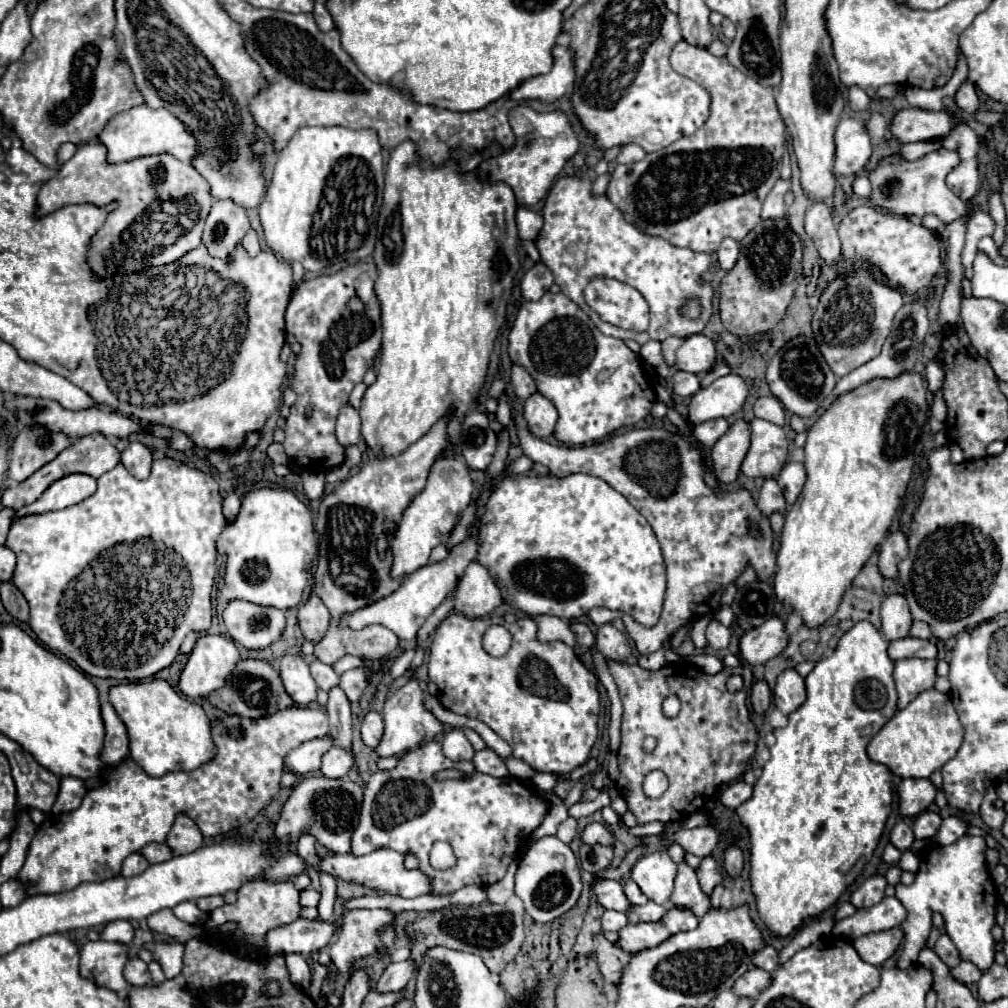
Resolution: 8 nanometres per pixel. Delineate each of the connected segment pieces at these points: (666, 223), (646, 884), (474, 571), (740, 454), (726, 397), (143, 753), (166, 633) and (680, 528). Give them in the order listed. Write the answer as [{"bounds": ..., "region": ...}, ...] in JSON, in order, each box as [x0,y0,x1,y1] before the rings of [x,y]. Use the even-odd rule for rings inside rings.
[{"bounds":[605,41,785,253],"region":[[[679,41],[671,53],[671,67],[711,93],[711,115],[707,123],[693,135],[681,137],[669,147],[649,153],[639,163],[617,165],[605,195],[639,231],[651,237],[663,237],[675,247],[713,253],[723,237],[741,241],[755,225],[761,223],[763,201],[781,175],[779,167],[785,145],[785,123],[775,103],[777,89],[759,85],[735,69],[725,57],[715,57],[707,49]]]},{"bounds":[631,851,677,905],"region":[[[655,851],[645,855],[633,869],[631,879],[639,889],[657,905],[667,905],[673,893],[673,879],[677,873],[677,863],[673,863],[667,851]]]},{"bounds":[455,561,503,617],"region":[[[479,561],[467,565],[455,591],[455,611],[467,617],[483,617],[503,603],[495,577]]]},{"bounds":[711,421,749,483],"region":[[[737,421],[711,449],[713,473],[719,483],[737,481],[747,449],[749,449],[749,425],[745,421]]]},{"bounds":[689,373,749,425],"region":[[[729,373],[719,377],[709,387],[699,389],[689,401],[689,421],[699,425],[717,417],[731,417],[737,413],[749,395],[749,385],[743,377]]]},{"bounds":[109,679,215,777],"region":[[[165,679],[119,683],[109,687],[109,701],[129,735],[129,757],[151,777],[169,771],[191,771],[215,755],[205,711],[177,693]]]},{"bounds":[5,457,227,681],"region":[[[165,457],[165,459],[153,461],[151,475],[149,475],[149,479],[145,479],[145,481],[137,481],[137,479],[135,479],[135,477],[121,465],[121,463],[119,463],[113,471],[107,471],[105,475],[101,475],[101,477],[97,479],[97,491],[95,491],[91,497],[83,499],[81,503],[71,505],[71,507],[67,507],[67,509],[59,509],[59,511],[33,513],[33,515],[25,515],[25,517],[15,517],[13,523],[11,523],[11,529],[9,529],[9,535],[7,535],[5,545],[17,555],[17,565],[15,565],[15,573],[13,573],[13,583],[23,591],[23,595],[25,595],[29,607],[31,607],[29,625],[31,625],[31,629],[35,631],[35,635],[37,635],[37,637],[39,637],[51,651],[57,651],[57,653],[65,655],[65,657],[67,657],[69,661],[73,661],[81,671],[85,671],[87,675],[93,675],[93,677],[113,677],[113,679],[119,679],[119,681],[121,681],[121,679],[147,679],[147,677],[153,677],[157,671],[161,671],[161,669],[165,669],[165,667],[169,667],[169,665],[173,663],[173,659],[177,657],[179,645],[183,643],[183,639],[185,639],[185,635],[187,635],[189,631],[205,631],[205,629],[211,625],[211,617],[213,617],[213,615],[211,615],[211,587],[213,587],[215,573],[217,573],[217,569],[215,569],[215,557],[217,557],[215,541],[217,541],[219,533],[225,529],[225,525],[227,525],[227,519],[225,519],[223,513],[221,513],[221,493],[219,493],[219,485],[215,483],[215,479],[209,477],[209,475],[205,475],[205,473],[199,471],[199,469],[191,469],[191,467],[187,467],[185,463],[181,463],[181,461],[177,461],[177,459],[169,459],[169,457]]]},{"bounds":[515,399,775,655],"region":[[[521,399],[515,401],[515,409],[519,413],[517,431],[521,449],[531,461],[549,467],[555,477],[585,473],[607,481],[653,527],[667,567],[667,595],[659,623],[651,631],[645,631],[645,627],[635,625],[635,621],[621,611],[595,607],[587,613],[595,625],[611,623],[615,617],[623,619],[625,629],[641,655],[657,651],[665,637],[673,635],[697,615],[713,613],[719,607],[719,599],[727,585],[733,583],[747,565],[753,565],[757,577],[763,581],[773,575],[775,553],[771,551],[773,531],[769,519],[761,515],[747,489],[717,497],[703,481],[701,455],[679,433],[669,433],[665,429],[631,429],[585,447],[549,445],[529,433],[525,419],[521,417]],[[751,527],[759,527],[761,535],[751,535]]]}]

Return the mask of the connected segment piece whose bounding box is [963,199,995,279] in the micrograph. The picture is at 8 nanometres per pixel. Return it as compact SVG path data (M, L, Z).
M971 199L973 203L973 215L967 219L967 241L965 241L965 249L963 249L963 267L967 277L971 279L971 263L975 259L975 251L977 251L977 243L981 237L991 235L995 229L993 219L979 209L979 205Z

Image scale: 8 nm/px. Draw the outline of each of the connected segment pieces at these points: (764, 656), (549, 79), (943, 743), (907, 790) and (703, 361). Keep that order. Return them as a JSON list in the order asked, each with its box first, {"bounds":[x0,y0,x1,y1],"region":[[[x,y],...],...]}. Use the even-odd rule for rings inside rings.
[{"bounds":[739,617,789,665],"region":[[[779,617],[767,619],[763,625],[747,631],[739,643],[741,657],[751,665],[767,663],[777,657],[789,643],[789,633]]]},{"bounds":[509,45,575,103],"region":[[[555,45],[553,47],[553,67],[549,73],[531,77],[523,81],[523,85],[515,87],[509,97],[515,99],[539,99],[553,103],[561,99],[567,93],[567,85],[571,87],[575,81],[575,69],[573,69],[573,55],[569,53],[567,47]]]},{"bounds":[867,689,963,777],"region":[[[929,689],[919,693],[905,709],[895,711],[883,729],[869,741],[867,755],[897,777],[929,777],[935,769],[941,769],[955,757],[961,741],[963,729],[949,695]]]},{"bounds":[897,779,937,815],"region":[[[903,779],[897,793],[901,815],[917,815],[935,801],[937,787],[929,779]]]},{"bounds":[675,333,717,373],"region":[[[697,333],[683,341],[683,345],[676,351],[675,369],[689,371],[689,373],[707,373],[715,363],[717,351],[709,337]]]}]

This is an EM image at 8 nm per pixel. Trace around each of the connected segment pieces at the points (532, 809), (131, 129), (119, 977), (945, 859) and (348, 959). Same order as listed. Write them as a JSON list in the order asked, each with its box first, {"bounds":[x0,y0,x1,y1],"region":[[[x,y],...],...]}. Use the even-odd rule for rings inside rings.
[{"bounds":[351,741,549,895],"region":[[[427,741],[419,749],[407,751],[393,771],[377,771],[371,775],[365,785],[359,825],[351,837],[351,853],[359,857],[383,847],[399,853],[413,853],[421,861],[419,869],[433,879],[433,893],[449,895],[463,885],[487,887],[497,883],[519,847],[541,825],[547,813],[549,803],[537,795],[535,787],[529,787],[529,781],[523,785],[517,777],[497,779],[477,773],[471,761],[449,761],[437,741]],[[451,767],[463,771],[467,777],[447,779],[443,783],[433,779],[437,771]],[[375,817],[383,817],[383,825],[397,827],[377,827]],[[435,841],[447,841],[453,847],[457,867],[431,867],[429,851]]]},{"bounds":[99,105,197,163],"region":[[[137,105],[135,109],[127,109],[123,113],[117,113],[105,127],[103,133],[99,133],[99,143],[107,149],[107,163],[127,163],[139,157],[149,155],[161,155],[171,153],[179,161],[191,161],[197,155],[197,141],[183,123],[173,117],[167,109],[151,109],[147,105]]]},{"bounds":[79,941,129,993],"region":[[[87,941],[81,949],[79,969],[81,975],[95,981],[95,985],[119,993],[129,987],[129,983],[123,977],[127,957],[127,947],[123,943]]]},{"bounds":[895,835,997,969],"region":[[[963,835],[951,845],[933,845],[919,851],[921,867],[915,873],[915,881],[911,885],[899,883],[895,887],[895,897],[899,897],[907,909],[907,919],[901,925],[905,931],[905,943],[897,963],[899,969],[907,969],[909,965],[917,963],[919,953],[925,949],[931,931],[931,915],[935,911],[943,915],[945,931],[965,961],[975,963],[979,969],[987,969],[993,963],[991,927],[995,925],[997,899],[995,885],[985,863],[985,849],[987,845],[983,837]]]},{"bounds":[329,909,395,973],"region":[[[353,909],[353,911],[343,913],[339,937],[335,937],[329,947],[329,955],[331,955],[333,963],[337,965],[339,973],[349,973],[351,965],[359,957],[371,955],[383,947],[391,947],[393,939],[395,939],[393,929],[389,927],[391,921],[393,921],[393,913],[389,909]],[[383,927],[389,927],[389,929],[383,929]]]}]

